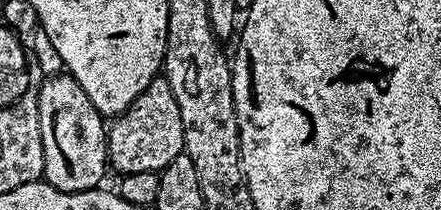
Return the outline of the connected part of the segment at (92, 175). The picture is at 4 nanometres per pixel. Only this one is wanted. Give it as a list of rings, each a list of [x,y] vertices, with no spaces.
[[[77,82],[73,83],[71,89],[67,89],[67,93],[73,103],[67,107],[65,133],[55,133],[53,147],[44,147],[43,177],[54,189],[66,193],[84,193],[100,188],[104,184],[103,176],[109,173],[107,129],[103,114],[96,111],[89,95],[85,95],[85,91]]]

